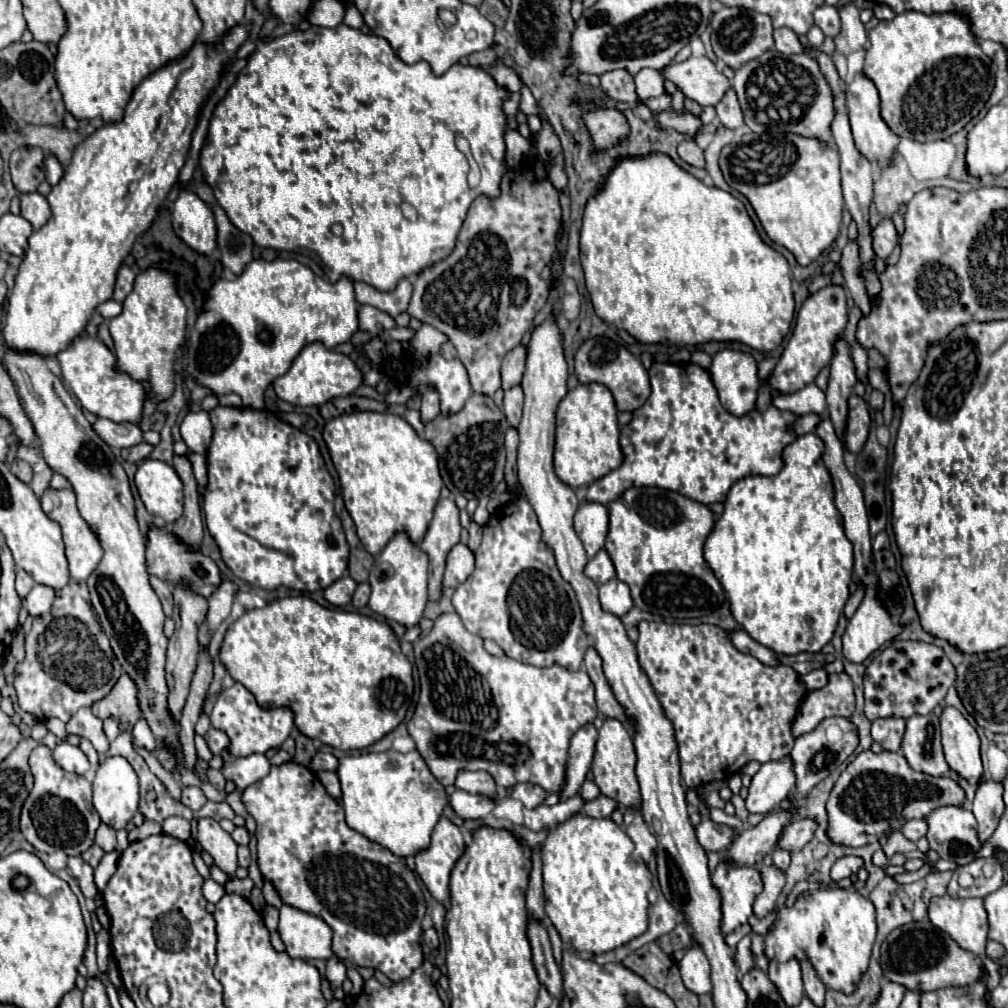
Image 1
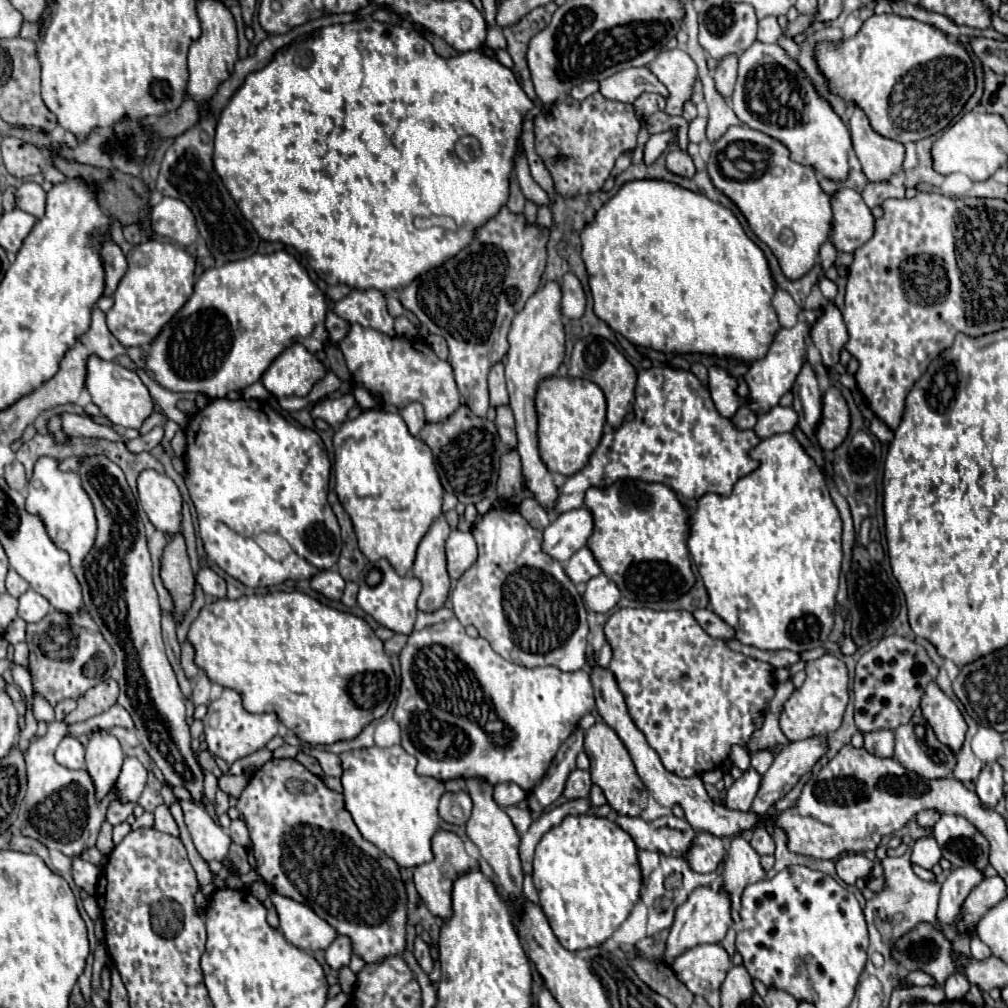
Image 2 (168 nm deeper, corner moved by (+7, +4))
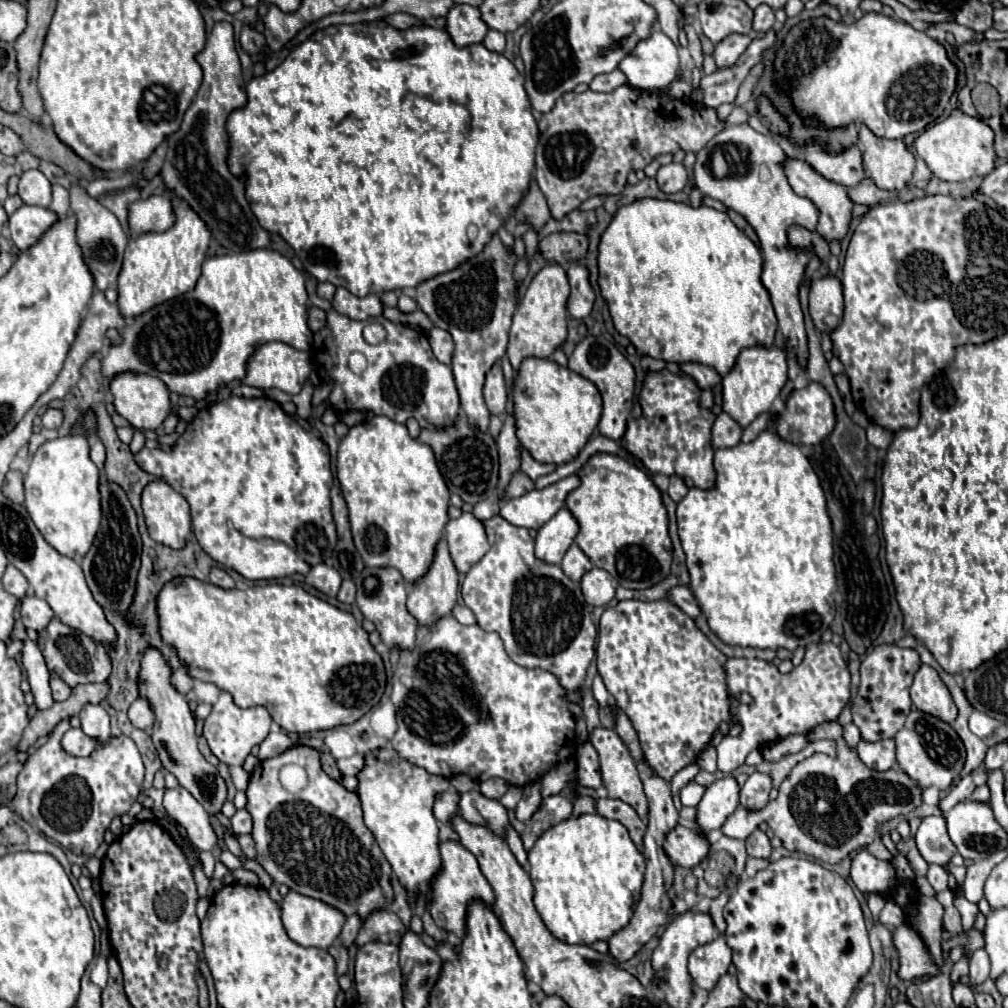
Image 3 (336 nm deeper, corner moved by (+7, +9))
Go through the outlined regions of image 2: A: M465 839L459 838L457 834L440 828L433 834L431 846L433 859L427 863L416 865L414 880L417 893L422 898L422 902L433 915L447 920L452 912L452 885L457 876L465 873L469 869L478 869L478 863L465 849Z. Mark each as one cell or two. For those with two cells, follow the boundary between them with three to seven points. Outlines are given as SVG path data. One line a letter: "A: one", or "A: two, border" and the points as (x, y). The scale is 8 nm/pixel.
A: one

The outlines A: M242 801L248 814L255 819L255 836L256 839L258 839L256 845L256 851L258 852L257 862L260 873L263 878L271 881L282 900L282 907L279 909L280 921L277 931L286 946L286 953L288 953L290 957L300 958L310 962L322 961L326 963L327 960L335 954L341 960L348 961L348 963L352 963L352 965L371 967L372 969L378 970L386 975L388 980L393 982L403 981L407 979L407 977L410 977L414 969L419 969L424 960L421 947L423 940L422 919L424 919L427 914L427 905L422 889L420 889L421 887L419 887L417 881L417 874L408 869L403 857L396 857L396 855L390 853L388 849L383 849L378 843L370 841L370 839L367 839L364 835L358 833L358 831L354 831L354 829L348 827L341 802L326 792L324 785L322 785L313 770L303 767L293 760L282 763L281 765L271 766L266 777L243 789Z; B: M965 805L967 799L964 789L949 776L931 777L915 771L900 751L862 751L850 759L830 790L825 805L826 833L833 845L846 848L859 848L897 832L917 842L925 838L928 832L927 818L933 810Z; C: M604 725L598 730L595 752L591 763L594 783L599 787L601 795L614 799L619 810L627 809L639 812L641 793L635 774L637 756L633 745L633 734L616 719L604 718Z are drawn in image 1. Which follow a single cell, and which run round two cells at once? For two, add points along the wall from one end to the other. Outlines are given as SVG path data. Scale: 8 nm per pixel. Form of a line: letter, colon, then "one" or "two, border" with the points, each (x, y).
A: two, border (282, 904), (295, 906), (322, 919), (332, 929), (333, 953)
B: two, border (926, 818), (909, 819), (902, 825), (899, 829), (900, 831)
C: one

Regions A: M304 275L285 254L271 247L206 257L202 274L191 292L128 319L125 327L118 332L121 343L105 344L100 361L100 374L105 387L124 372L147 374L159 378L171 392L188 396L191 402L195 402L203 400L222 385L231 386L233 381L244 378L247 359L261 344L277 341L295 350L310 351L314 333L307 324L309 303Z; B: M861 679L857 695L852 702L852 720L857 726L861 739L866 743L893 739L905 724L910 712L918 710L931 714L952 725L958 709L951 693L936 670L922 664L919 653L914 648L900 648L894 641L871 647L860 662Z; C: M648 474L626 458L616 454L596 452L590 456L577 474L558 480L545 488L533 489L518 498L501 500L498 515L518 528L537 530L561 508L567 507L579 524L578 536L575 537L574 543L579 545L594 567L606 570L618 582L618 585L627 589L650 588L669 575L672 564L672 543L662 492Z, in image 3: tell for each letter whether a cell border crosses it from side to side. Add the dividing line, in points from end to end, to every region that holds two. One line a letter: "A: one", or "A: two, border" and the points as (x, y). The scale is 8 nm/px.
A: one
B: two, border (921, 663), (916, 669), (908, 692), (913, 708)
C: two, border (575, 475), (578, 477), (579, 483), (564, 498), (564, 506)

